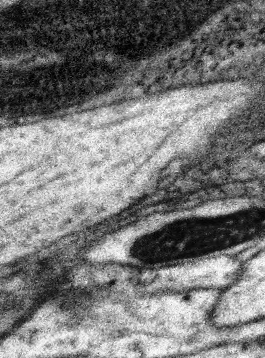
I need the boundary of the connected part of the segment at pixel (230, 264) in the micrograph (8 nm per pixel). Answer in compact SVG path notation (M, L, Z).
M221 254L207 259L185 260L183 264L166 265L162 268L142 268L141 292L157 292L157 290L175 290L175 292L199 288L228 288L239 281L245 271L245 262L235 255Z

